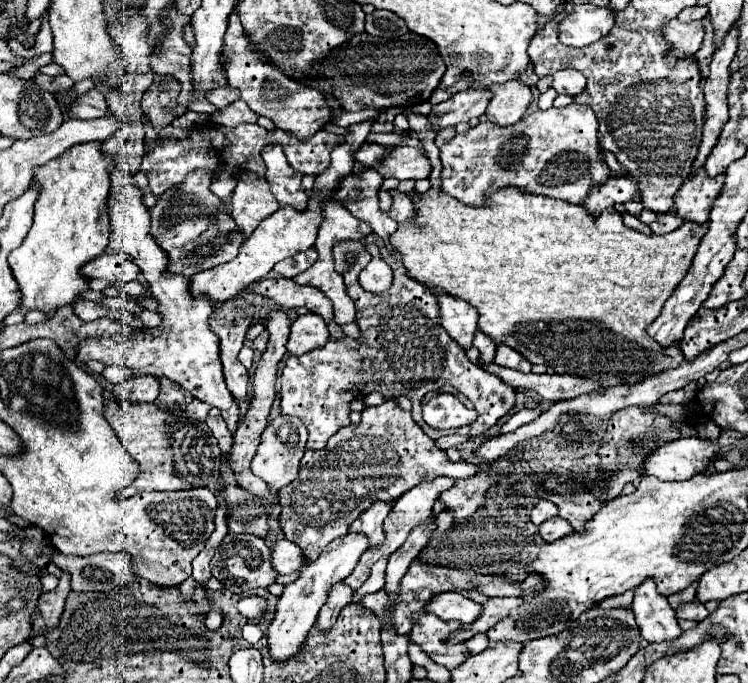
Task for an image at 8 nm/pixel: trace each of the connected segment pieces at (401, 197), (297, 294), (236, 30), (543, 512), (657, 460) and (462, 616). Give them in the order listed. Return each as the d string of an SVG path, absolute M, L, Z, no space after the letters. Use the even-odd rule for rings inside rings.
M391 190L393 194L393 206L389 210L389 216L395 222L405 222L413 218L413 194L399 194L397 190Z
M267 278L249 284L247 290L269 298L281 310L307 308L309 312L325 318L325 322L333 320L331 300L327 300L327 296L313 286L299 286L287 278Z
M235 12L229 18L223 56L225 60L229 60L225 62L225 68L227 68L225 74L227 74L229 84L241 92L241 98L247 102L247 106L255 114L273 120L277 128L293 134L299 140L303 138L307 140L333 122L333 110L327 106L325 94L301 82L295 82L293 78L287 78L279 68L271 66L269 62L263 62L263 58L251 48L251 44L243 36L243 26Z
M539 500L537 506L531 510L531 522L533 522L535 526L539 526L541 522L545 522L545 520L549 520L549 518L553 518L553 516L557 516L555 504L553 504L553 502L547 502L547 500Z
M699 436L667 442L647 458L643 474L657 476L659 480L687 480L707 470L711 460L719 456L719 444Z
M441 592L425 604L425 610L443 618L445 622L457 620L461 624L467 624L479 616L481 604L465 598L459 592Z

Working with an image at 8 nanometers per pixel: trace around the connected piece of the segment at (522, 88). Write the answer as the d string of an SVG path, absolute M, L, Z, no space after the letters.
M511 80L501 86L489 86L489 90L493 92L493 98L485 110L485 116L497 126L511 126L519 122L533 100L531 90L519 80Z

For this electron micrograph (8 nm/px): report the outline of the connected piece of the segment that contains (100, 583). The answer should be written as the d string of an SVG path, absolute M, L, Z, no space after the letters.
M61 552L51 554L51 562L63 572L71 574L71 590L77 592L107 592L135 580L131 574L131 558L119 552L99 552L91 556L65 556Z

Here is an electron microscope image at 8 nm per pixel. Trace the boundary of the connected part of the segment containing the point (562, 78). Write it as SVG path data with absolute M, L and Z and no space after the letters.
M559 70L553 74L553 78L553 88L557 90L557 94L577 96L585 90L585 76L575 70Z

